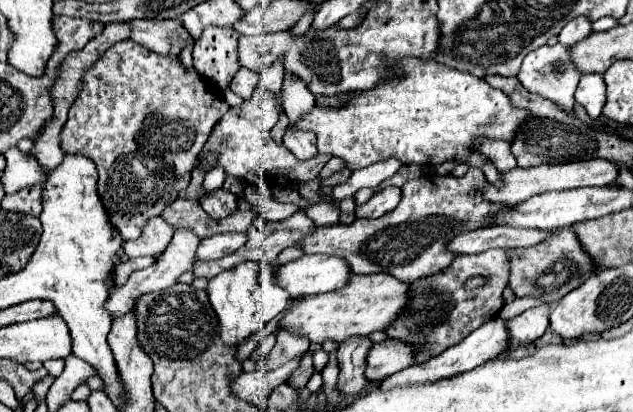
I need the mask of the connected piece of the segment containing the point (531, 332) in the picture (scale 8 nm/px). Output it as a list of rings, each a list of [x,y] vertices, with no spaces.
[[[540,305],[540,307],[528,309],[522,315],[510,319],[508,321],[510,349],[518,347],[518,345],[524,345],[524,343],[536,341],[540,335],[544,335],[544,331],[548,329],[548,325],[550,325],[548,305]]]

